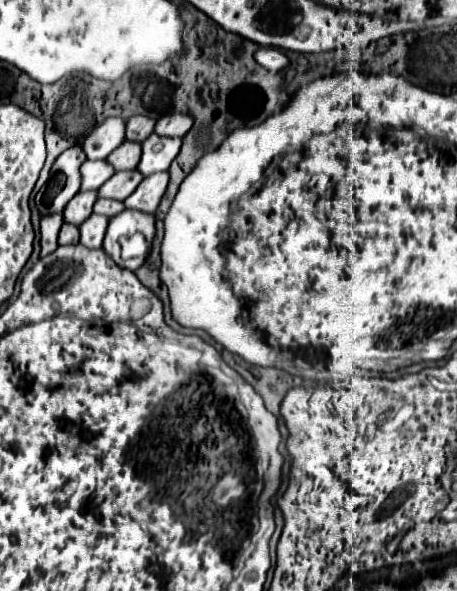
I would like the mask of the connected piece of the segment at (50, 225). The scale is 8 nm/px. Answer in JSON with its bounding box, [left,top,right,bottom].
[40,215,62,257]

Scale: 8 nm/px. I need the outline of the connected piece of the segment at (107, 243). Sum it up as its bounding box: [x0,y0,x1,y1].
[104,209,156,271]

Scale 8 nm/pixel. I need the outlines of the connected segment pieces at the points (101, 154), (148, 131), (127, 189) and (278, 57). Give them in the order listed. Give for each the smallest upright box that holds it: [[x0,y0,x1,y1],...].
[[84,117,124,159],[126,117,154,143],[98,169,144,201],[254,47,288,71]]

